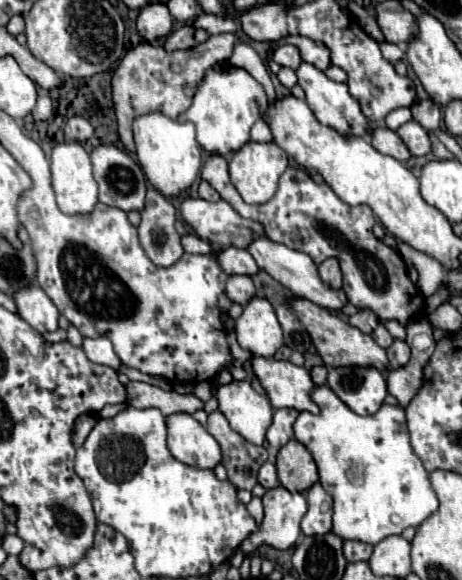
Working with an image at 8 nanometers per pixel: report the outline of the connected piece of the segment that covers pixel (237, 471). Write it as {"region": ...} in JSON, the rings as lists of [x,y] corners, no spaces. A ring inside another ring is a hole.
{"region":[[[212,411],[208,415],[208,433],[218,441],[222,449],[222,465],[228,471],[228,479],[238,489],[252,489],[258,481],[258,469],[268,459],[264,447],[256,447],[242,439],[234,429],[230,429],[226,417],[220,411]]]}

